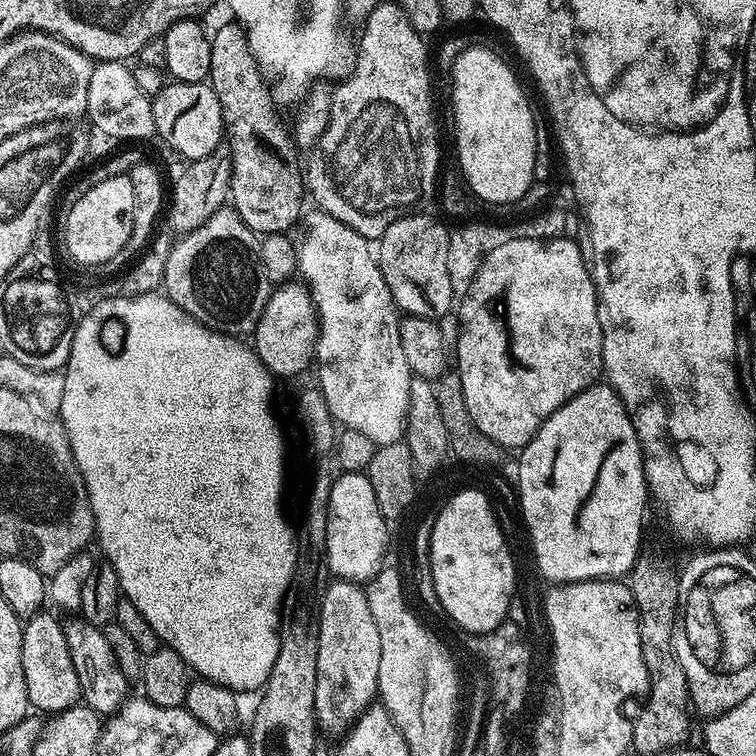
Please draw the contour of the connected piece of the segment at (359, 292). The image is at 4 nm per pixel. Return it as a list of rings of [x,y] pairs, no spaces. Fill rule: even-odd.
[[[314,208],[307,211],[297,223],[294,230],[293,241],[295,254],[298,260],[297,271],[303,275],[303,281],[307,284],[312,298],[312,304],[316,308],[317,314],[317,341],[316,341],[316,367],[318,366],[318,387],[326,398],[327,406],[333,419],[339,425],[354,430],[361,430],[376,445],[388,445],[399,443],[404,436],[407,427],[407,413],[409,406],[409,384],[413,380],[413,375],[409,370],[409,363],[406,362],[406,354],[403,353],[400,332],[400,316],[396,303],[393,302],[393,295],[390,294],[390,288],[386,285],[384,275],[381,273],[379,261],[375,253],[370,250],[371,243],[364,236],[358,234],[356,230],[351,230],[350,226],[339,222],[332,215],[328,215],[320,209]]]

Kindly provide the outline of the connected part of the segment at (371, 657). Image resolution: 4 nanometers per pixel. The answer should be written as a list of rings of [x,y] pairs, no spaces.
[[[333,579],[325,587],[318,619],[318,678],[314,686],[316,722],[325,733],[344,734],[377,699],[382,638],[378,622],[374,622],[374,614],[370,614],[367,591],[350,580]]]

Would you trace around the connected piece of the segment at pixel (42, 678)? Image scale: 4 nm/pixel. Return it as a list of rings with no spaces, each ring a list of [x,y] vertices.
[[[41,610],[35,616],[27,617],[23,625],[22,674],[26,674],[29,705],[40,714],[65,712],[81,699],[78,674],[75,673],[67,646],[66,628],[64,624],[60,625],[61,617],[56,616],[51,616],[48,610]]]

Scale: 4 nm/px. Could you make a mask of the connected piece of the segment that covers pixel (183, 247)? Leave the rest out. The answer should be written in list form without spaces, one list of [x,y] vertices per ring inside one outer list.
[[[223,206],[202,226],[181,235],[165,262],[163,291],[186,314],[216,332],[244,338],[255,333],[274,291],[261,260],[261,237],[242,222],[236,209]]]

